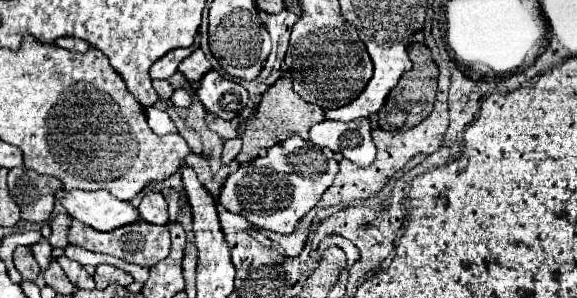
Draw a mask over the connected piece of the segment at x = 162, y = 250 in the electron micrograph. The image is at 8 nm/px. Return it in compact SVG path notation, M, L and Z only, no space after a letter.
M72 220L70 228L68 228L68 242L74 246L82 246L90 252L100 252L100 254L108 254L108 256L116 256L122 258L126 262L134 262L146 268L152 268L154 264L158 264L160 260L164 260L170 254L170 232L168 226L154 226L148 224L144 220L134 222L130 226L122 226L118 230L112 232L98 232L78 220Z

